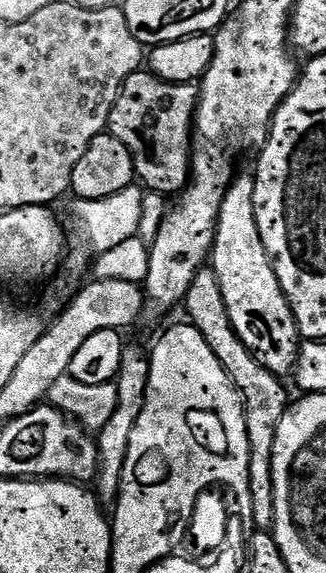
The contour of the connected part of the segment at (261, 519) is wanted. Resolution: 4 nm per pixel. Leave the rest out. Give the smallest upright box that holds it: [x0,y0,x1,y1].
[184,268,288,532]

